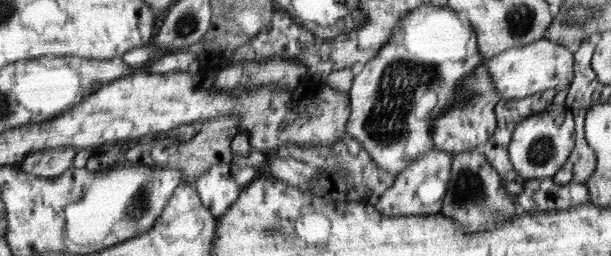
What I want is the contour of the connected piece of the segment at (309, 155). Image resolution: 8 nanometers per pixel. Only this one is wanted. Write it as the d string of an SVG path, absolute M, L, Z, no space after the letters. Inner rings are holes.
M348 132L342 134L336 142L330 146L302 146L300 144L293 144L292 142L286 144L282 143L280 149L278 149L278 156L293 156L296 160L302 160L302 162L313 165L318 168L320 166L326 165L326 167L336 168L340 174L348 176L348 184L362 190L362 188L372 188L374 190L374 196L378 199L386 189L390 189L394 185L394 179L396 175L388 172L385 168L380 168L376 166L376 162L372 160L372 156L366 153L366 149L362 147L362 143L356 140L352 134ZM348 170L348 173L346 173Z

